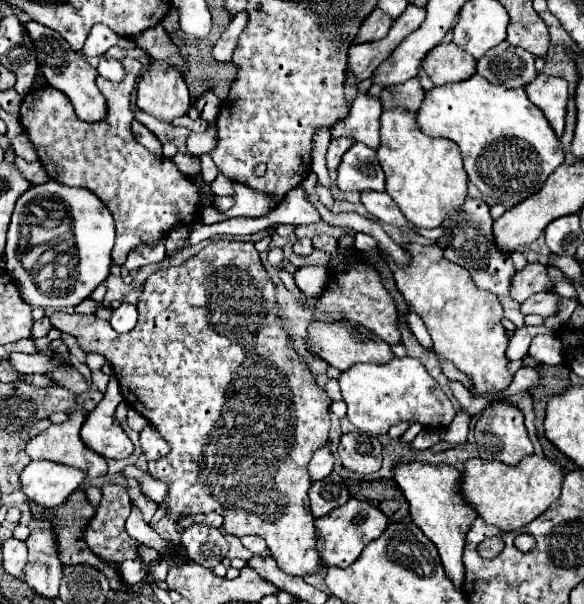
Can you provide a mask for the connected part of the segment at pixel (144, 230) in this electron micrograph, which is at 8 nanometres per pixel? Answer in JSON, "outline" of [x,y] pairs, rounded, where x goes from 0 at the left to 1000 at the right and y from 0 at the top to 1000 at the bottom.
{"outline":[[[223,94],[209,98],[209,111],[216,127],[205,137],[168,127],[168,144],[185,167],[185,194],[178,200],[137,200],[116,161],[92,144],[51,151],[34,177],[34,204],[58,237],[82,293],[106,306],[154,313],[192,349],[199,366],[192,432],[199,439],[212,439],[219,419],[236,406],[260,409],[301,373],[325,373],[342,363],[339,306],[312,290],[295,263],[253,253],[226,227],[223,204],[229,187],[223,180],[223,157],[247,111]]]}

